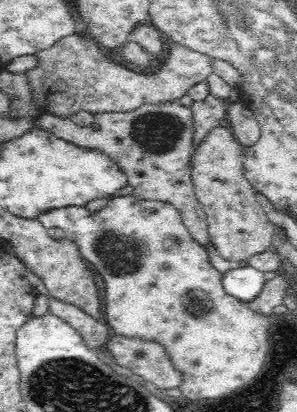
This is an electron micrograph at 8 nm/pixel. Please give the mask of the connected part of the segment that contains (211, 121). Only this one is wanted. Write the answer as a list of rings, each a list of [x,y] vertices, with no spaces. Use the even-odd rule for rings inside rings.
[[[213,96],[204,97],[202,101],[194,101],[187,107],[191,111],[193,134],[191,143],[198,145],[205,138],[206,132],[214,126],[225,123],[225,109],[228,103]]]

